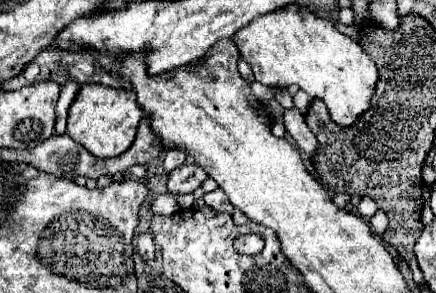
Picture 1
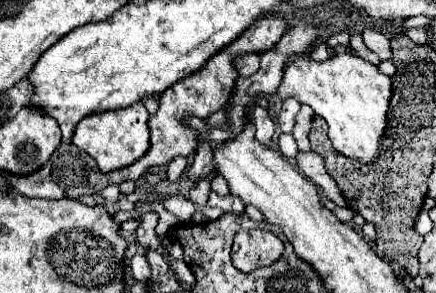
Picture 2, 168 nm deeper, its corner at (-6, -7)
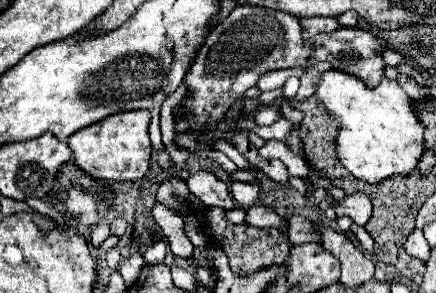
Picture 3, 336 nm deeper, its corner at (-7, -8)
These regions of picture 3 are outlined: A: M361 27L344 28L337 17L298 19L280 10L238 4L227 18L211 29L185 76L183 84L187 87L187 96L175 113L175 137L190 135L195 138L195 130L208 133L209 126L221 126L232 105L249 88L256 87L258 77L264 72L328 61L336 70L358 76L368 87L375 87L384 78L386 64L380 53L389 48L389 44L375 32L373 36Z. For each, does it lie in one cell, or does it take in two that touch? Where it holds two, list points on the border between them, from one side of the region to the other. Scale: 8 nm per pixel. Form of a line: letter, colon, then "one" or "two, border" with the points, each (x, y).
A: two, border (300, 19), (301, 36), (304, 39), (311, 39), (319, 32), (330, 32), (340, 26)

